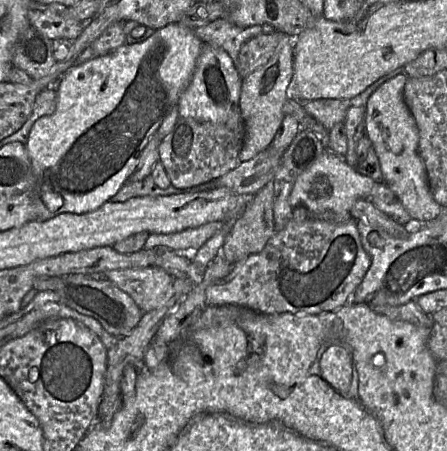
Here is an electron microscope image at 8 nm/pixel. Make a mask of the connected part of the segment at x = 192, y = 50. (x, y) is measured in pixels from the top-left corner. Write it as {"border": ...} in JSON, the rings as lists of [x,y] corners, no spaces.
{"border":[[[173,23],[155,30],[140,43],[125,44],[107,55],[74,65],[59,78],[55,111],[35,122],[25,145],[38,194],[52,217],[95,210],[129,181],[150,138],[189,85],[203,46],[195,29]]]}

